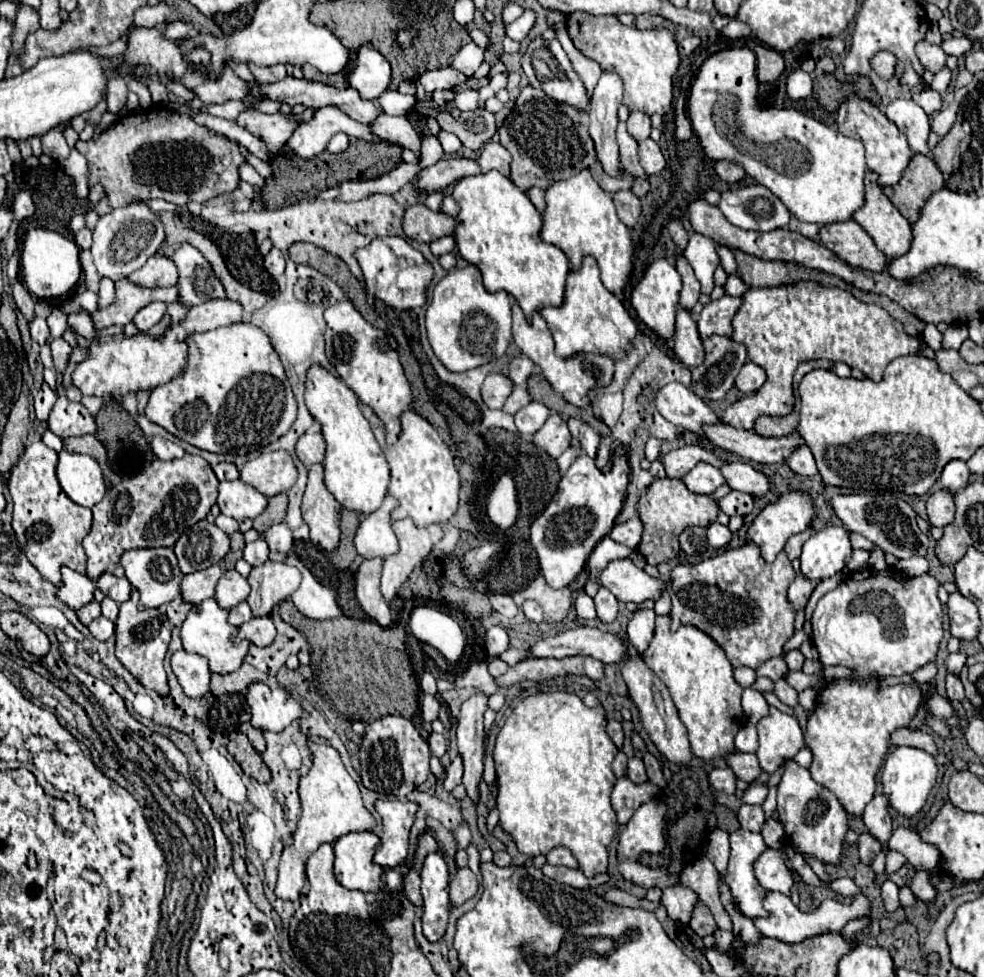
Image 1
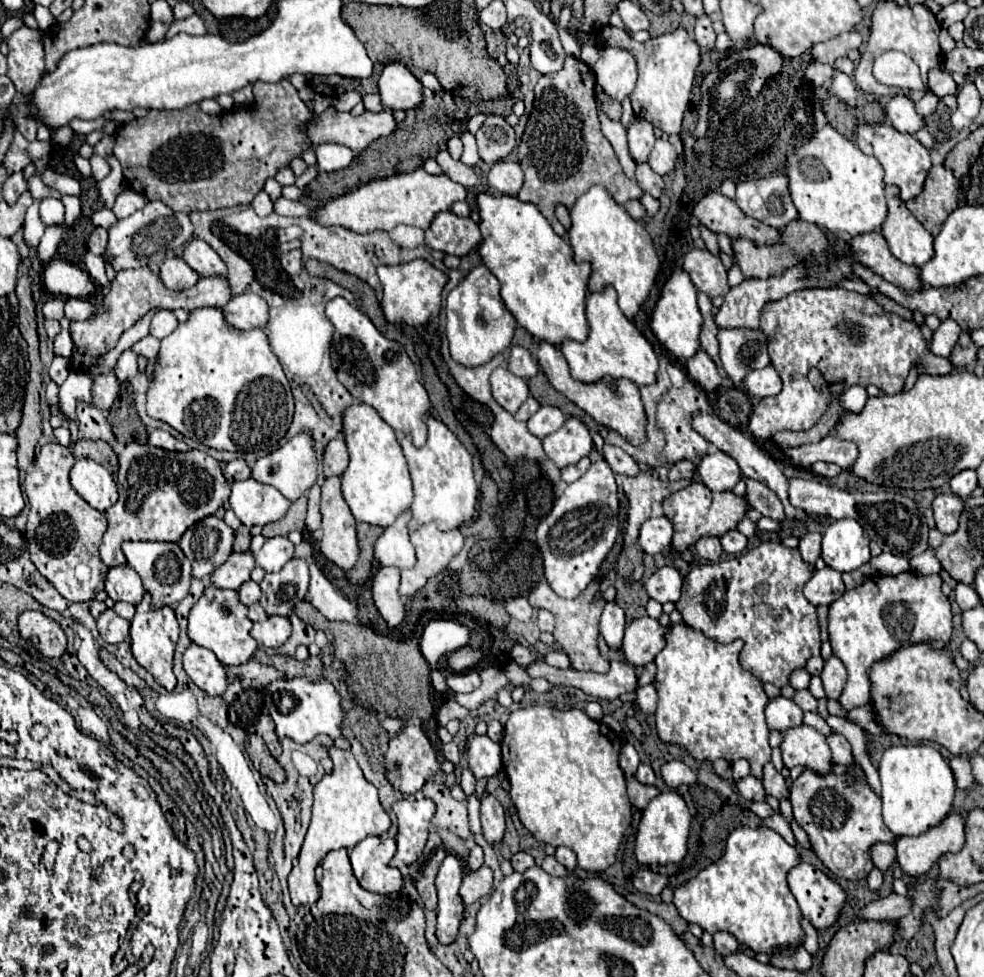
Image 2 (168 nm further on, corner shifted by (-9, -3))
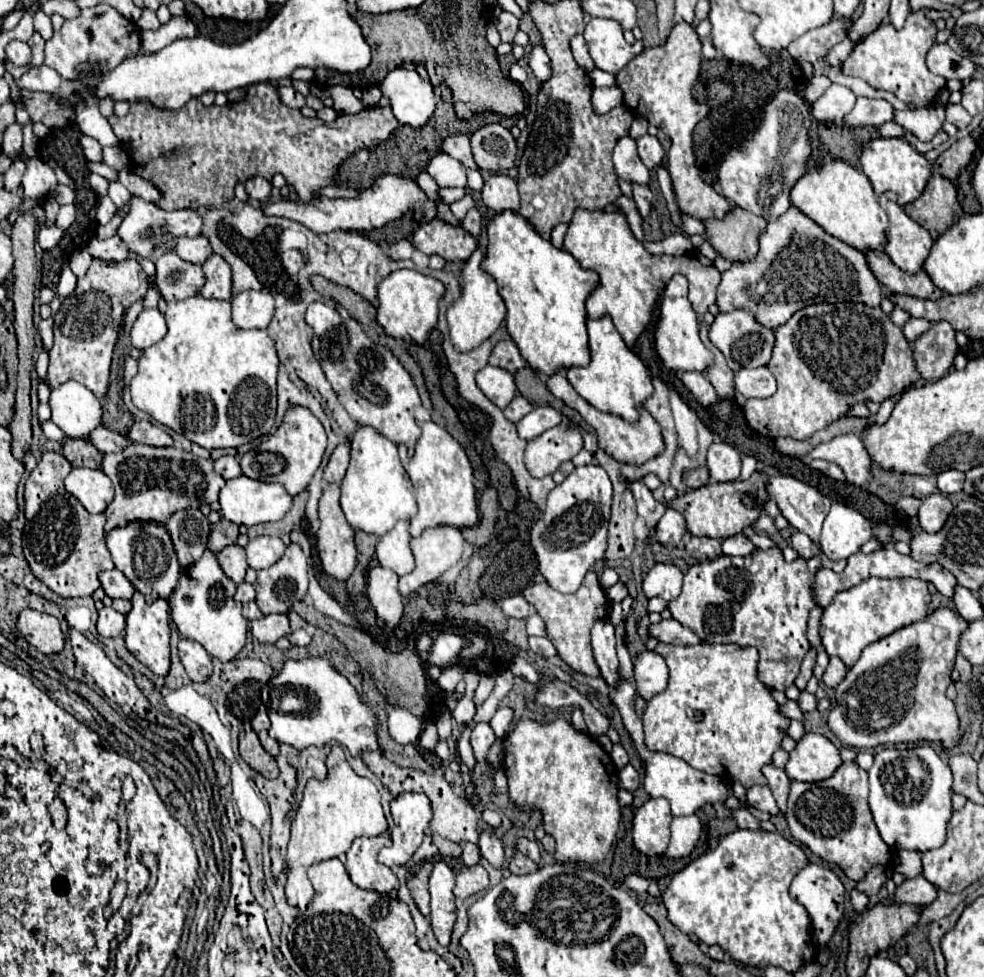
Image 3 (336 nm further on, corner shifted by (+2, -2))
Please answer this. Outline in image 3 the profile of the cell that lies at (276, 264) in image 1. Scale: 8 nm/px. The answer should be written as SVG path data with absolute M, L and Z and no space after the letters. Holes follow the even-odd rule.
M288 250L288 252L282 252L282 266L284 266L284 270L290 274L290 276L294 276L298 270L300 270L300 266L302 266L302 254L298 252L298 250Z

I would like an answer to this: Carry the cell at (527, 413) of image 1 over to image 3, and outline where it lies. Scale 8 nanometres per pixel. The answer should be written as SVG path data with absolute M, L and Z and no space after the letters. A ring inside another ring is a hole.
M536 406L532 412L528 412L516 426L518 426L518 436L524 440L534 440L548 428L558 426L562 420L562 414L550 406Z

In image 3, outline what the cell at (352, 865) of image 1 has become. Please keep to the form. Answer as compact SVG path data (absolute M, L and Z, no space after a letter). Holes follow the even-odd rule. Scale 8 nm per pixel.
M380 834L376 838L358 838L346 852L346 870L352 882L364 890L386 894L398 890L396 874L376 860L378 850L390 846L390 836Z

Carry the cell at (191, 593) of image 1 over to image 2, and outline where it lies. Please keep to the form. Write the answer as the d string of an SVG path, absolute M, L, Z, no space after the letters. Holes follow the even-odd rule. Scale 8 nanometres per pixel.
M231 553L229 559L211 575L211 583L221 585L221 589L239 589L249 581L253 567L255 557L251 553Z

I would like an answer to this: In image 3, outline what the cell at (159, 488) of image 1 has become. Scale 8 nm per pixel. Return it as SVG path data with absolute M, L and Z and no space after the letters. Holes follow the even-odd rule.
M130 442L122 452L106 454L102 472L114 486L114 500L104 510L108 518L104 526L106 532L134 520L166 524L178 510L200 508L202 504L214 502L220 486L224 484L224 478L214 472L212 460L198 458L178 448L154 448L136 442Z

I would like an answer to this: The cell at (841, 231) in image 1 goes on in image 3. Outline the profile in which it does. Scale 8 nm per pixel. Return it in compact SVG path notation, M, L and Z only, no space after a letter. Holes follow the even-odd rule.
M884 250L864 252L866 260L870 264L870 270L874 272L876 280L888 290L896 294L908 294L916 298L930 298L938 300L942 296L942 290L932 284L928 274L924 270L916 274L908 274L892 264L892 260L884 254Z

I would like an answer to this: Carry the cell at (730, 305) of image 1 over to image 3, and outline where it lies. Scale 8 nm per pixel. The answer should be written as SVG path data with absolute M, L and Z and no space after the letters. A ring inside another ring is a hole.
M794 206L774 222L768 222L766 232L760 236L760 252L752 262L738 262L732 264L730 270L722 274L722 282L718 286L716 294L716 306L718 310L732 312L732 310L744 310L758 320L758 324L766 328L776 328L784 324L796 310L818 304L818 302L862 302L866 306L880 306L884 294L880 288L880 282L874 278L866 264L866 256L858 252L854 246L830 236L824 232L816 222L812 222L808 216L798 212Z

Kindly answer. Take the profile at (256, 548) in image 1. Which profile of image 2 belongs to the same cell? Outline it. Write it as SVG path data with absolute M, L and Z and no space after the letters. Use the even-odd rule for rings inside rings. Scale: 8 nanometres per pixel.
M271 537L265 541L261 551L255 555L257 565L263 567L267 573L281 571L287 561L293 559L295 545L287 537Z

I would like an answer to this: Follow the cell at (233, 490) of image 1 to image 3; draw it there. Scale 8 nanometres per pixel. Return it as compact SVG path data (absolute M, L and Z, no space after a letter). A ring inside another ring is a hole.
M238 476L234 480L226 480L226 486L220 490L220 506L222 506L222 518L254 526L262 522L276 522L280 520L292 506L292 496L280 486L280 484L266 484L258 480L250 480L248 476Z

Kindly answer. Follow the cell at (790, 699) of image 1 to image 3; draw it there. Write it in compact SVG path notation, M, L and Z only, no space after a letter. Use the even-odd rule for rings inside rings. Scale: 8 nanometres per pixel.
M802 690L800 692L800 696L798 696L798 706L802 708L802 712L812 712L812 710L816 710L816 698L814 698L814 694L810 694L810 692L806 692L806 690Z

